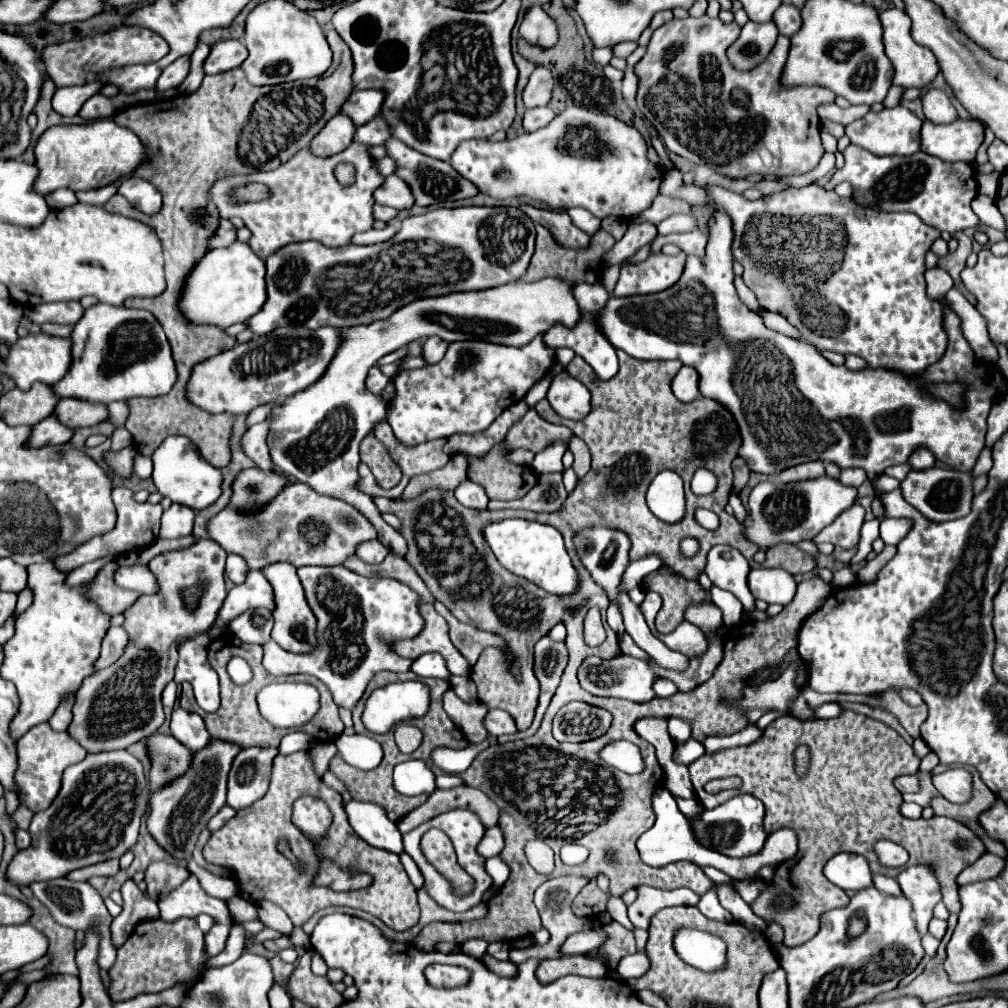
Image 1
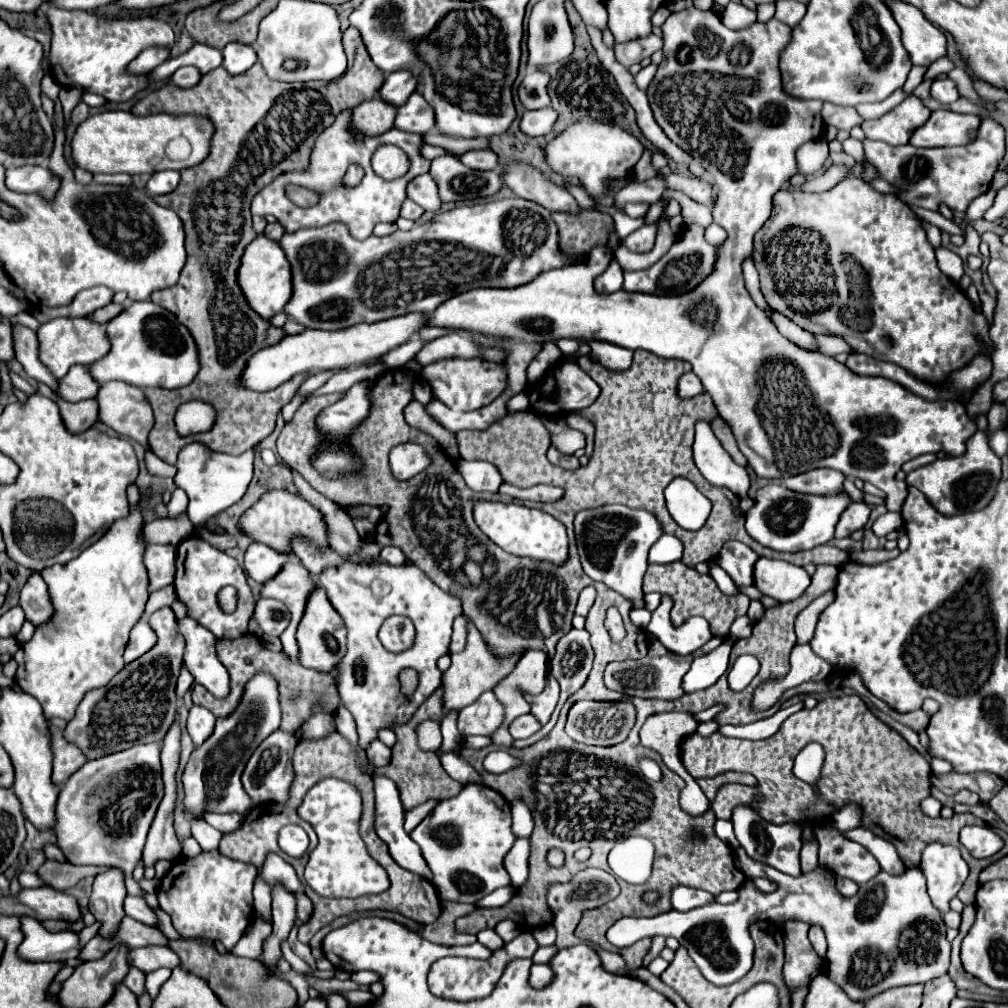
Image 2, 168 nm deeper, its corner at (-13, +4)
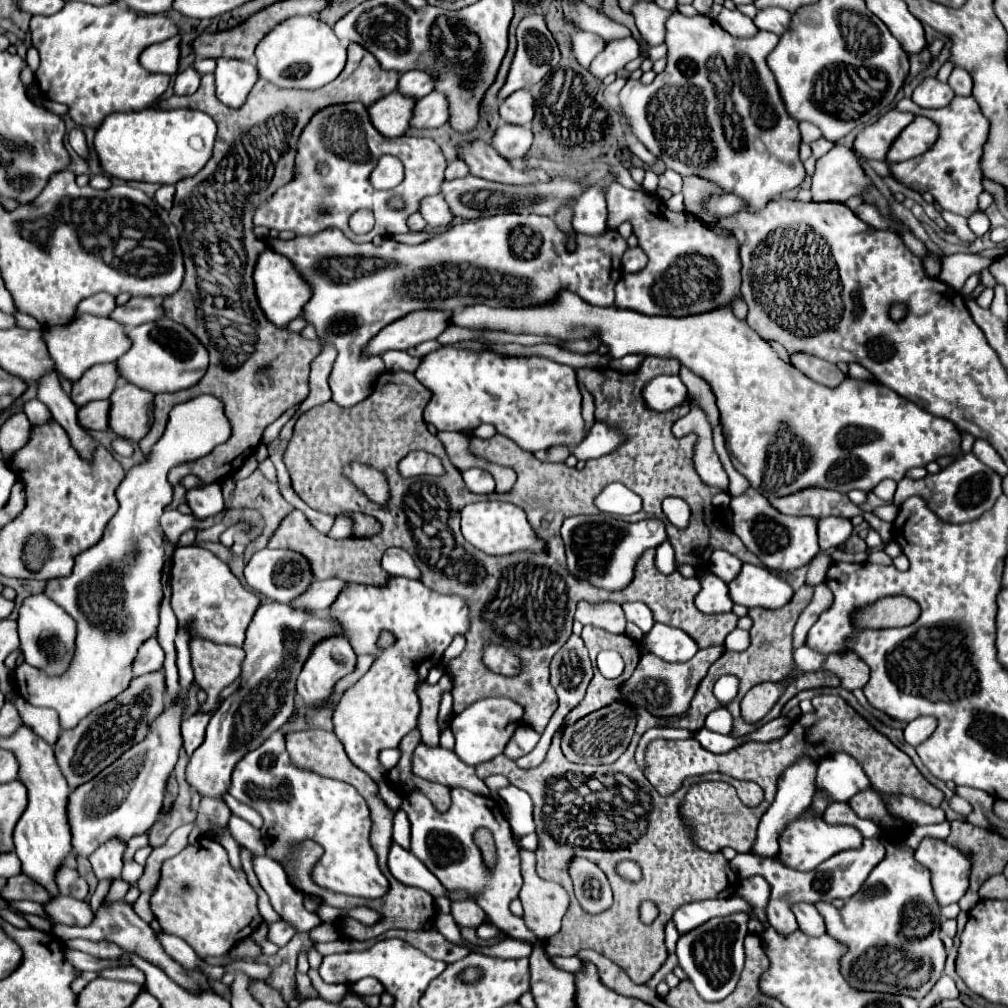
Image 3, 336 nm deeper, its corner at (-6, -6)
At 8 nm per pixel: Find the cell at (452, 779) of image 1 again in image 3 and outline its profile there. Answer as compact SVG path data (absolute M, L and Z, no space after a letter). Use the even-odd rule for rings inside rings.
M419 744L413 754L413 772L429 782L437 782L447 788L465 788L481 796L489 794L483 780L477 778L475 768L461 762L455 752L441 746L429 748Z

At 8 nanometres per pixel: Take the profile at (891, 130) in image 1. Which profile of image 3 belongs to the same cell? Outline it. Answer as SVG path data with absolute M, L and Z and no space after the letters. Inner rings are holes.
M889 110L887 114L883 114L877 122L865 126L855 142L853 148L857 152L861 152L865 158L871 160L885 160L887 152L891 148L891 144L895 142L895 138L913 122L913 114L909 112L897 112L897 110Z

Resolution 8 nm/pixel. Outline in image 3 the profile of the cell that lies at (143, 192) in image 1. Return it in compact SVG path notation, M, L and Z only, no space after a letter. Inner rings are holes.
M161 186L161 188L155 192L155 202L157 202L161 208L171 210L173 194L175 194L175 186Z

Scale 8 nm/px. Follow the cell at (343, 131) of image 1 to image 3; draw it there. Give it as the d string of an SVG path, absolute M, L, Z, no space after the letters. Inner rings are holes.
M397 92L387 94L385 98L377 100L367 108L369 118L375 126L375 130L385 138L397 138L403 136L409 128L409 120L413 114L413 98L405 98Z

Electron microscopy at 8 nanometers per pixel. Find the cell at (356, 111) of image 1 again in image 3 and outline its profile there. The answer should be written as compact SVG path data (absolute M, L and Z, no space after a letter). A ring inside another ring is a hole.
M411 70L399 76L399 84L397 84L397 92L405 94L409 98L423 98L433 90L433 82L431 76L421 72L421 70Z

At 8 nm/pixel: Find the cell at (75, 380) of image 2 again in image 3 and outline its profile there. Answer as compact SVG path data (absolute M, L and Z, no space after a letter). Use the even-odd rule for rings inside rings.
M109 364L91 366L71 388L71 400L75 406L85 406L91 400L105 400L111 396L117 384L117 370Z

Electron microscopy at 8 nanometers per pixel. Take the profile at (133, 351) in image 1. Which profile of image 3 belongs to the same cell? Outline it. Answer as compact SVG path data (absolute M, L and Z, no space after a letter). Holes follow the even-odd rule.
M165 316L127 330L127 336L131 338L131 350L115 362L117 372L125 382L133 382L135 386L149 390L151 394L191 388L199 378L203 378L207 370L209 356L205 346L185 326Z

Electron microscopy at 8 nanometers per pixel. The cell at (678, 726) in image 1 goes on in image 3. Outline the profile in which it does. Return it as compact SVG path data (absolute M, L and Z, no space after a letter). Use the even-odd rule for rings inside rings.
M725 706L713 710L705 718L705 728L713 730L713 732L719 732L719 734L729 734L731 732L731 724L733 724L733 718L731 718L731 714L729 714L729 710Z

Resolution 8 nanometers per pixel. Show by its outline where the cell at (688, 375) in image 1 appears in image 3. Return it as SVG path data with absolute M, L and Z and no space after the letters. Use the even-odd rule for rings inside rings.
M659 376L645 386L643 398L649 408L665 412L685 404L689 400L689 392L679 376Z

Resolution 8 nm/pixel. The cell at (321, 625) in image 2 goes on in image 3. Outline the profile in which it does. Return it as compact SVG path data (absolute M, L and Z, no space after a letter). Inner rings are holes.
M333 636L317 642L297 678L297 692L303 702L313 708L329 696L337 680L349 674L355 666L355 652L345 636Z

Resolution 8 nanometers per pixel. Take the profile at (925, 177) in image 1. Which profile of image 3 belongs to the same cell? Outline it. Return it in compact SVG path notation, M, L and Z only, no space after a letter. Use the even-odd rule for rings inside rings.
M955 96L949 106L939 110L925 110L917 106L909 98L901 98L895 106L901 112L913 112L915 116L927 116L933 122L939 124L941 136L933 144L931 150L925 154L905 160L905 162L891 162L889 170L891 176L903 184L905 188L913 192L931 192L939 206L947 212L971 216L977 210L977 196L983 192L983 170L981 170L981 158L983 158L983 146L989 138L989 120L983 116L979 104L973 96Z

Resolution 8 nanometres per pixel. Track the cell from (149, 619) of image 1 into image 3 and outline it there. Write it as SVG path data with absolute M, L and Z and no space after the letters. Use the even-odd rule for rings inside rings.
M163 670L133 678L133 682L121 694L117 694L117 698L89 712L75 728L63 730L55 744L55 758L69 788L75 790L79 784L85 784L89 778L95 778L103 768L107 768L113 760L117 760L125 750L141 742L145 734L149 734L151 722L155 722L157 714L165 710L163 696L165 696Z

